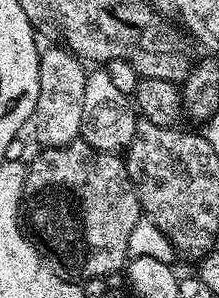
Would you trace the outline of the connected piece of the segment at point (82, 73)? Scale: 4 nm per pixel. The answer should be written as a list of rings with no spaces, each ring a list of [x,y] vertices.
[[[51,46],[40,54],[38,102],[34,117],[34,140],[44,148],[66,146],[80,139],[82,90],[86,90],[86,64],[63,46]]]

